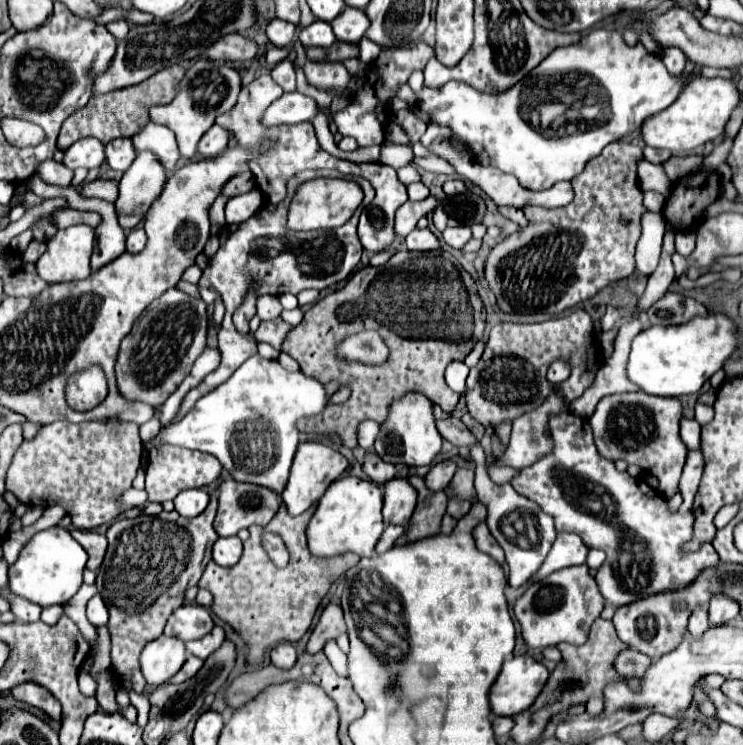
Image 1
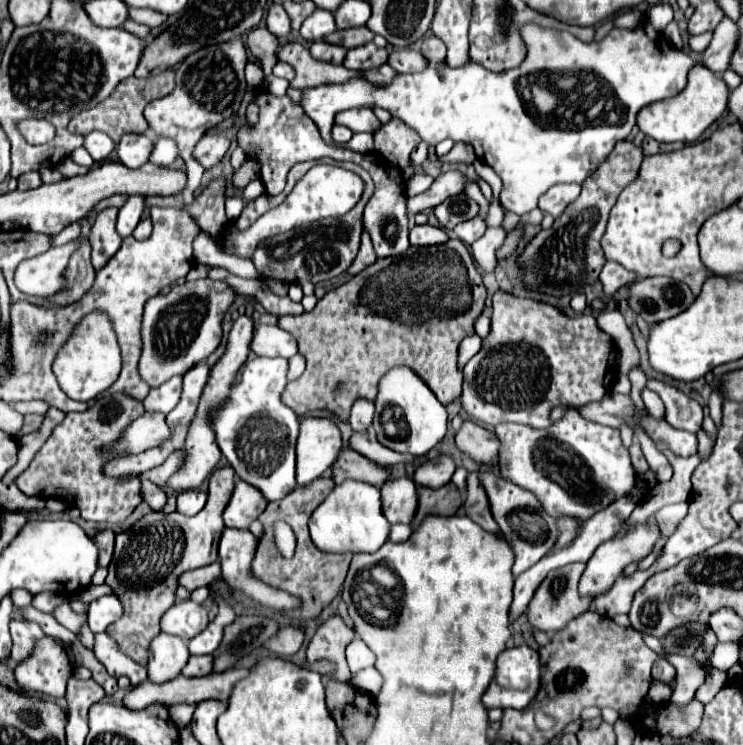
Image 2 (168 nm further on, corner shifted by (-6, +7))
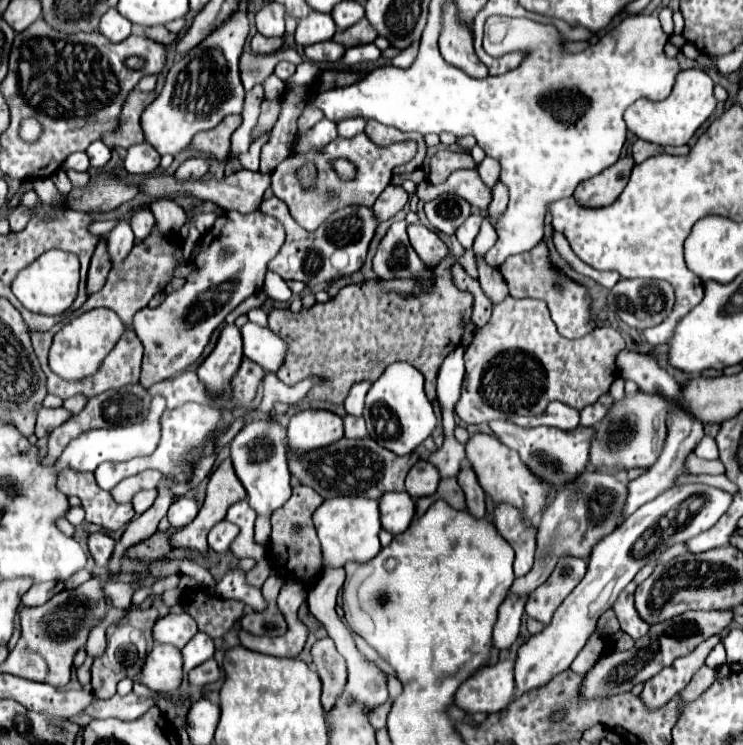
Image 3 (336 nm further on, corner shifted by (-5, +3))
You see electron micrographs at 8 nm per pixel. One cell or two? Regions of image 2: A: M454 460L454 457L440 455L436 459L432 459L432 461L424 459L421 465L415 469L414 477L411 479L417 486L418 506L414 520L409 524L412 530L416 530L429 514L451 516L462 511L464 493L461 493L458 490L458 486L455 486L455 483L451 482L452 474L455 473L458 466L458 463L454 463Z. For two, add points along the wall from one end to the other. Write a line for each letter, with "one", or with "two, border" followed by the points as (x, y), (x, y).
A: two, border (451, 482), (437, 488), (417, 486)

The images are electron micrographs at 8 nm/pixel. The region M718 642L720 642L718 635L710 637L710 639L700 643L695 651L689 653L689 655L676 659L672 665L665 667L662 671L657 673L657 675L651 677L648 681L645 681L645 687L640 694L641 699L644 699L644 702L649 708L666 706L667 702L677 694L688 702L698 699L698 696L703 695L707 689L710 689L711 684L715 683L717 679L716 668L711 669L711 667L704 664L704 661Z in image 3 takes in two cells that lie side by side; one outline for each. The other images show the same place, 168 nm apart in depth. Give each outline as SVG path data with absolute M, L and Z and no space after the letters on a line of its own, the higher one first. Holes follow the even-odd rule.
M718 635L710 637L700 643L695 651L676 659L672 665L665 667L657 675L645 681L645 687L640 694L641 699L644 699L649 708L666 706L667 702L679 694L691 681L718 642L720 642Z
M704 664L699 668L699 671L693 675L691 681L681 690L679 695L683 700L692 702L698 699L698 696L703 695L707 689L710 689L711 684L715 683L716 679L716 668L711 669L711 667Z

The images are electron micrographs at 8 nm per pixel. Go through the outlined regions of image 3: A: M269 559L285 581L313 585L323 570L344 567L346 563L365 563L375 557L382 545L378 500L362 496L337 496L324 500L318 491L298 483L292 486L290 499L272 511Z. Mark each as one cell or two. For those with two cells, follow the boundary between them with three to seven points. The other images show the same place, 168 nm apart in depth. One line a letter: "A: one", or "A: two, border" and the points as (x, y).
A: two, border (324, 500), (311, 515), (321, 549), (322, 570)

